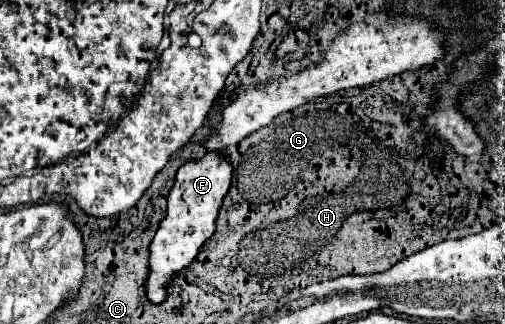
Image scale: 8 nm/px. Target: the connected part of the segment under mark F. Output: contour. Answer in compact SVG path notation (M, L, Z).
M207 150L203 158L183 164L177 172L175 184L167 198L167 216L161 220L159 230L149 246L149 276L145 280L147 300L161 304L167 298L167 286L179 276L199 254L201 246L215 232L215 220L219 206L229 192L233 166L221 152Z

